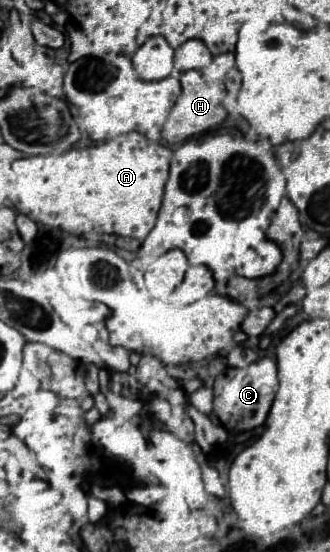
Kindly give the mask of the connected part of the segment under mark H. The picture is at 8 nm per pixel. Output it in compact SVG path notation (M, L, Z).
M187 70L179 76L179 82L181 82L181 96L177 98L177 102L173 104L171 112L169 112L169 118L163 126L163 140L169 142L171 146L177 146L177 144L183 144L187 138L195 136L195 134L201 134L217 124L221 124L225 118L227 118L227 112L225 108L221 106L221 96L223 96L223 90L217 86L217 84L209 84L203 80L203 76L197 72L197 70Z

